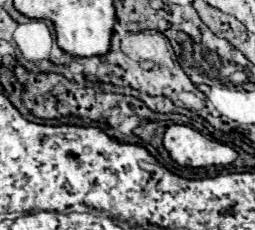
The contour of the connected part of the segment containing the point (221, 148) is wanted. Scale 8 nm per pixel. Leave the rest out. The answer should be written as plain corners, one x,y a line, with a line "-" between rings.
170,125
164,133
164,147
168,149
170,157
182,167
228,165
238,157
230,145
206,139
188,125

